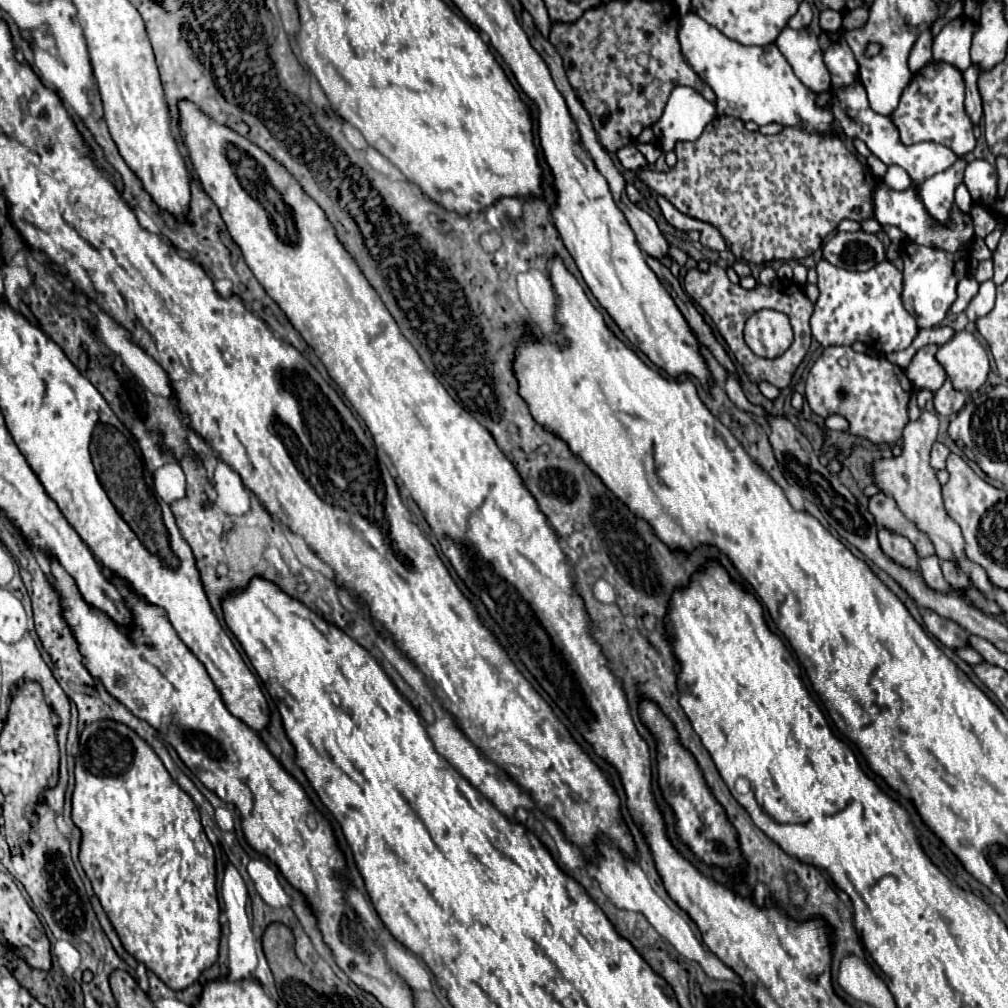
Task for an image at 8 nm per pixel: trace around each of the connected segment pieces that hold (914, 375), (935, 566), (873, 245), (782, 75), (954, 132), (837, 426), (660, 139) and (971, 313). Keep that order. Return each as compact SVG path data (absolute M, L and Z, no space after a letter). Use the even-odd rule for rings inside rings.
M925 345L923 349L919 349L915 353L909 367L905 369L905 375L909 377L909 381L913 383L915 389L927 387L927 389L935 391L945 383L947 373L935 359L937 349L939 349L939 345Z
M937 557L919 559L919 573L921 573L923 581L927 583L927 587L931 587L933 591L937 591L937 593L953 591L953 589L947 585L947 581L943 579L941 571L939 571L939 559L937 559Z
M857 231L857 233L835 233L823 247L823 259L835 267L849 271L869 271L877 263L885 261L883 243L877 235Z
M687 13L679 19L679 45L681 53L687 59L687 63L697 71L697 75L715 91L717 95L717 113L719 115L733 115L741 121L755 121L757 125L791 125L799 127L807 133L825 133L825 135L839 135L835 129L835 117L831 109L817 105L817 93L807 89L793 73L791 65L783 57L783 53L777 49L777 45L765 45L765 47L745 47L737 41L727 39L719 29L707 25L699 15Z
M931 61L919 73L913 75L913 81L905 87L899 107L893 111L891 119L901 133L901 141L905 145L933 141L949 147L955 155L965 155L975 149L973 123L965 113L965 83L959 69L949 63Z
M831 415L827 421L825 421L825 427L827 429L833 429L833 431L845 431L849 427L849 421L841 415Z
M675 87L661 119L653 125L655 143L667 153L677 141L695 141L715 117L715 105L691 87Z
M985 281L979 285L979 293L973 297L969 307L965 309L969 321L977 321L979 317L987 315L995 305L995 285L993 281Z

